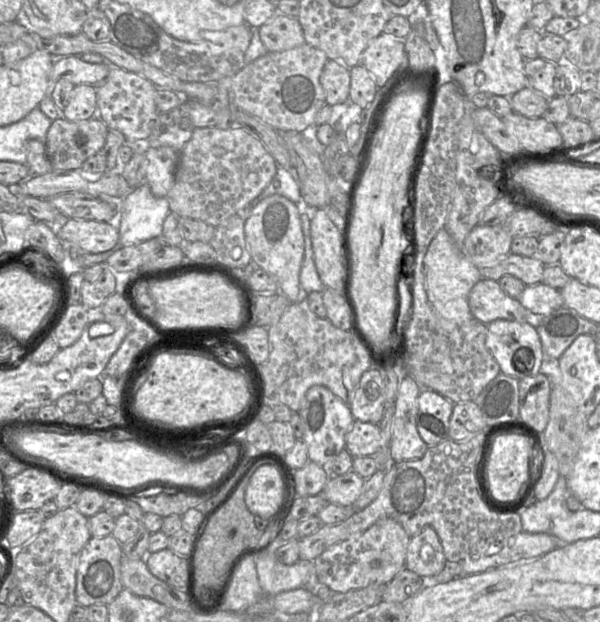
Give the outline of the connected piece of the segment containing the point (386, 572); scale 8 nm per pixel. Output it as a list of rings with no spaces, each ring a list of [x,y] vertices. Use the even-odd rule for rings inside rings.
[[[387,518],[377,521],[362,534],[338,542],[314,559],[317,581],[326,585],[333,593],[344,593],[350,590],[366,588],[370,585],[386,585],[405,568],[407,547],[410,541],[400,523]]]

